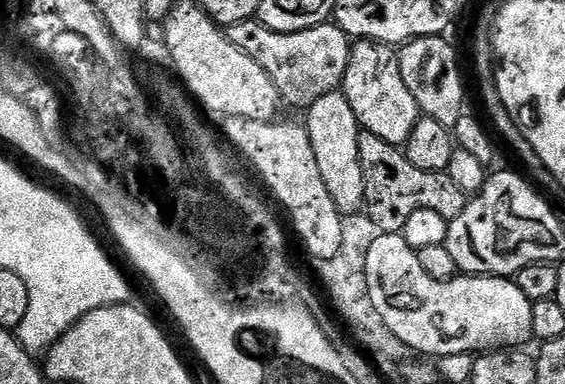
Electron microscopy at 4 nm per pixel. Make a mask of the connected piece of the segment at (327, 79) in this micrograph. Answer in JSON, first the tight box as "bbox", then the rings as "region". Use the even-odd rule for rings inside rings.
{"bbox":[229,19,353,111],"region":[[[252,19],[230,26],[229,36],[232,43],[241,47],[241,51],[261,63],[263,70],[279,88],[280,98],[300,111],[310,109],[317,99],[336,92],[342,86],[353,44],[346,31],[334,23],[324,23],[305,31],[282,33],[273,31],[258,19]]]}

